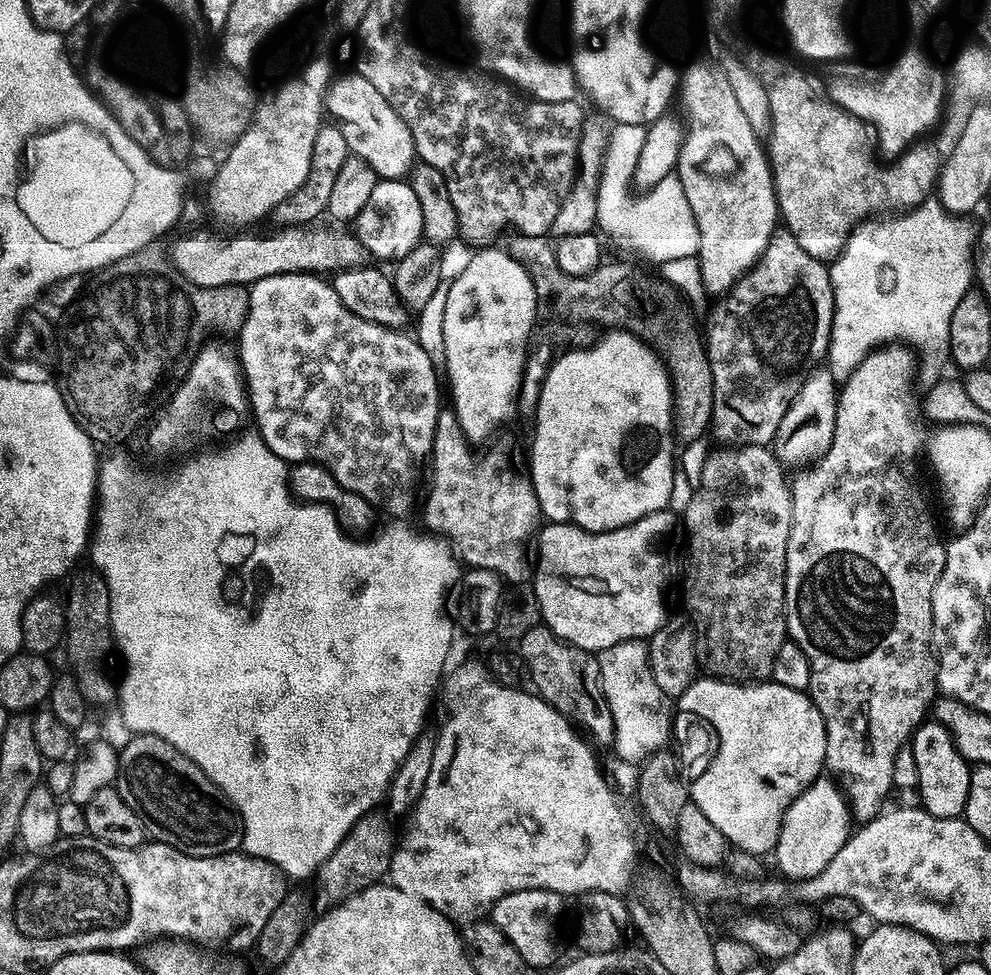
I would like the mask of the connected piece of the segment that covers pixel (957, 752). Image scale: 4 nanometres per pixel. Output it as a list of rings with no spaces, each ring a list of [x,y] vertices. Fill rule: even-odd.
[[[938,722],[931,723],[917,727],[910,737],[910,751],[918,766],[918,793],[924,803],[921,805],[923,811],[940,819],[960,818],[968,801],[972,768],[964,761],[965,753],[948,733],[948,728]]]

